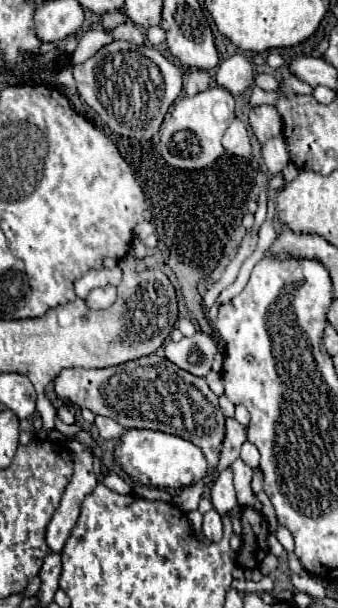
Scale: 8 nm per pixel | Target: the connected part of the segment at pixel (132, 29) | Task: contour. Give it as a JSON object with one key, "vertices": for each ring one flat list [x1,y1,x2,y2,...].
{"vertices":[[125,21,117,29,113,29,111,35,115,39,123,39,123,41,129,41,129,43,135,43,135,45,143,45,145,43,145,35,139,31,137,25,133,25,133,21]]}

